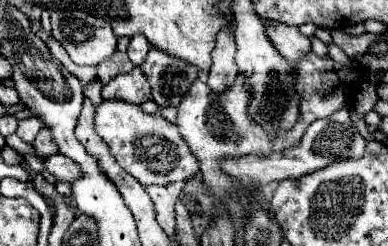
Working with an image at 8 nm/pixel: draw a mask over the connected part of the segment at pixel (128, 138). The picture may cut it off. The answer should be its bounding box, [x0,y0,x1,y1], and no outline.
[94,99,198,185]

